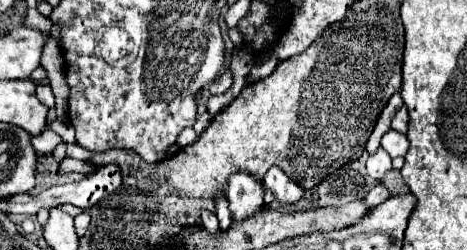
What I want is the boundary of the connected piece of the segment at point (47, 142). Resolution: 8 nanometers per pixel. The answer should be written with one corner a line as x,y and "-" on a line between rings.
49,127
41,135
32,138
31,143
37,153
53,152
54,149
64,141

